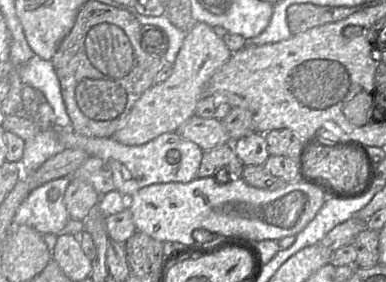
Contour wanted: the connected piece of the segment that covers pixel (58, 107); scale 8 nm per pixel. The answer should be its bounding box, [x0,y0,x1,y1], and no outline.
[19,55,72,129]

